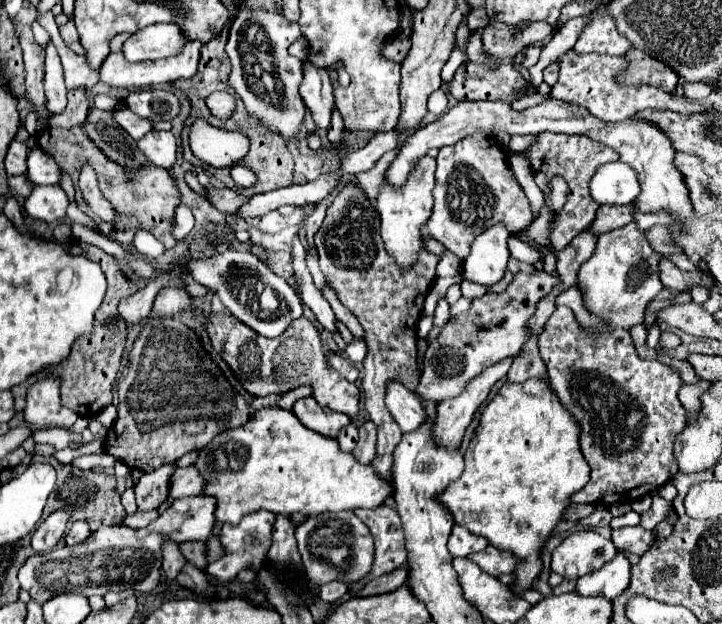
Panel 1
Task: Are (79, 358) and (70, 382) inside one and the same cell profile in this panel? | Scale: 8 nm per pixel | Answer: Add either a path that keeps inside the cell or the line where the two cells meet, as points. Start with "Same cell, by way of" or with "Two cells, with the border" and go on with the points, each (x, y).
Same cell, by way of (78, 370)

